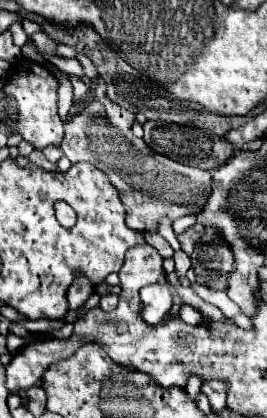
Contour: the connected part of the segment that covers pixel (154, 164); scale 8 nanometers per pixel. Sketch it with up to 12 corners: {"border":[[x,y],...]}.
{"border":[[98,100],[62,152],[106,172],[130,230],[198,214],[212,174],[150,150],[134,112]]}

